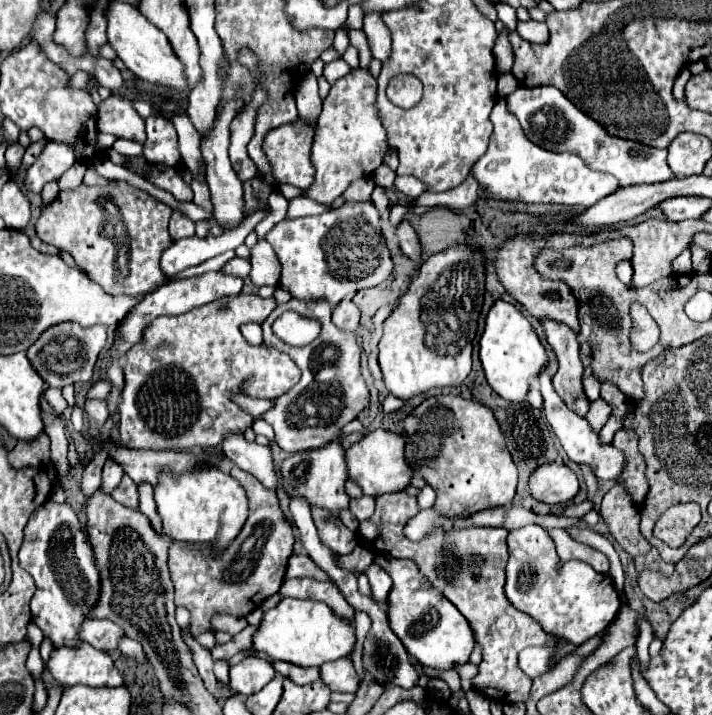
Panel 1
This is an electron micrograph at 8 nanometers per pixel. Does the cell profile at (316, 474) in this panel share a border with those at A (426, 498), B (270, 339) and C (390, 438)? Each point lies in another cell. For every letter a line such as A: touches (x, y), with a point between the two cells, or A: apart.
A: apart
B: touches (312, 448)
C: touches (346, 464)

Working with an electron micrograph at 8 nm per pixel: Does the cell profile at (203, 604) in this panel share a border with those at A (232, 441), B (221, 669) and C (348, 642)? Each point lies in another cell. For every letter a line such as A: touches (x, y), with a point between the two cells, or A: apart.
A: touches (255, 477)
B: apart
C: touches (252, 611)

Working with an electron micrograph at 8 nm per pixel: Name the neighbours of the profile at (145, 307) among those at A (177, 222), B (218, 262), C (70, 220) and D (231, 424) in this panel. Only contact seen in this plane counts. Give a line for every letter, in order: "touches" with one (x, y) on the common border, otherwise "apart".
A: apart
B: touches (199, 274)
C: touches (155, 289)
D: touches (175, 315)

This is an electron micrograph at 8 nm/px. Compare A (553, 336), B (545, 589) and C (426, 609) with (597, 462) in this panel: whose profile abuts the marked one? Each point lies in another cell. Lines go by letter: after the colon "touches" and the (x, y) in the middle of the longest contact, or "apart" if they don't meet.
A: touches (563, 401)
B: apart
C: apart

